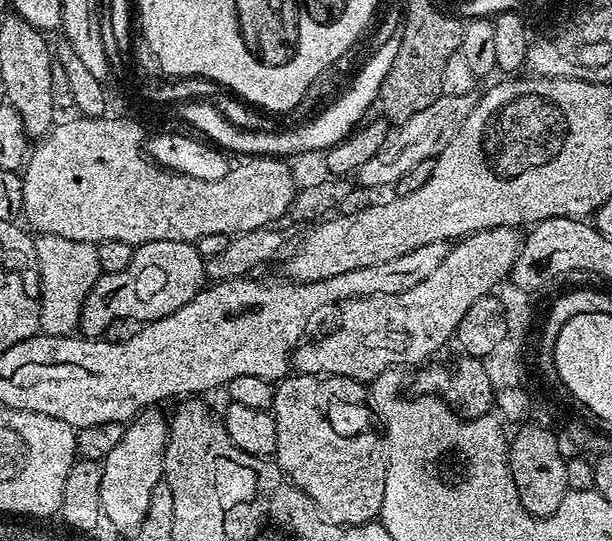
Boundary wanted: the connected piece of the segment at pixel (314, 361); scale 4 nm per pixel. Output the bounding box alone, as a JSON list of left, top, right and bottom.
[292,227,524,383]

